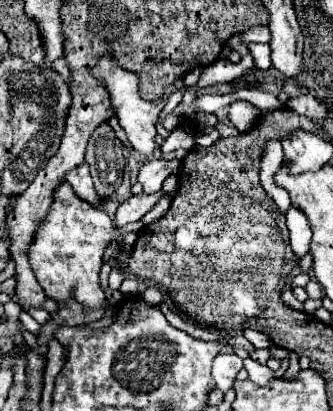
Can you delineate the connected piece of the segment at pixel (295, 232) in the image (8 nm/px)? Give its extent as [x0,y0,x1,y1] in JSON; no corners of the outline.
[286,204,312,256]

